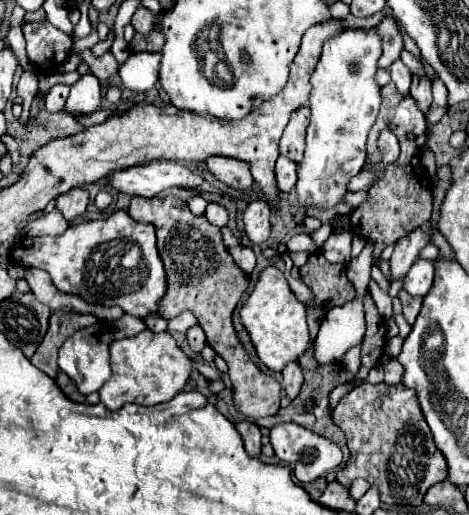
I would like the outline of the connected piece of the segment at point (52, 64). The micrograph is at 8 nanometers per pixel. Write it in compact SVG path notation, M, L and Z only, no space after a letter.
M48 20L22 24L28 42L28 58L42 72L54 72L66 58L72 46L72 36L52 26Z

